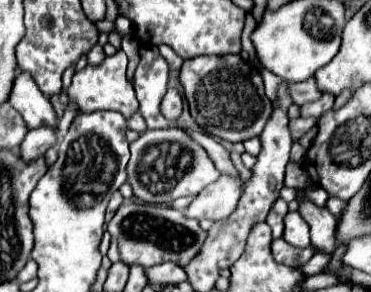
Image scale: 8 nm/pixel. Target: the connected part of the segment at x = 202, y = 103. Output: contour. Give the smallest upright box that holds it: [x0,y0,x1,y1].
[179,56,273,142]

